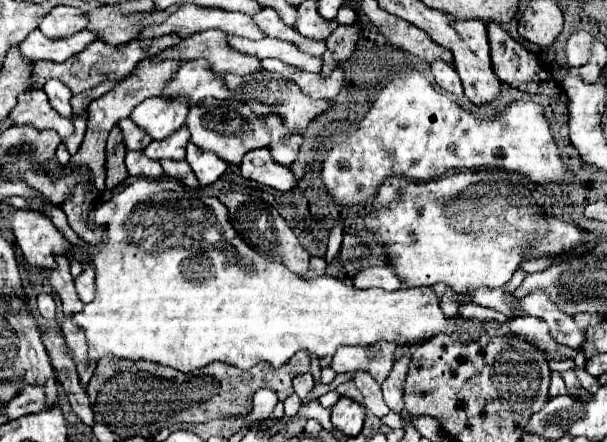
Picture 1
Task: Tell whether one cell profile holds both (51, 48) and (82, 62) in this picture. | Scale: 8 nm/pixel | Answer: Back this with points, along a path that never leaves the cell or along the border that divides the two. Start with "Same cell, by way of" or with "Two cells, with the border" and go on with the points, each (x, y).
Two cells, with the border (32, 62), (49, 60), (55, 63), (62, 63), (63, 61), (68, 61), (69, 57), (83, 51), (87, 45), (96, 41), (96, 39)

